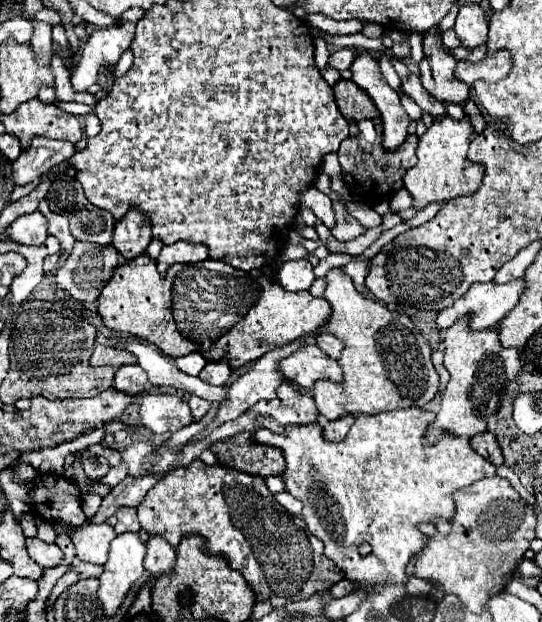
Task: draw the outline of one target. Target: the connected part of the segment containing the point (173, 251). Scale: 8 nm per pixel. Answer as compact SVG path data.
M177 241L175 245L161 249L161 255L157 259L157 269L159 269L161 277L165 277L167 267L171 267L173 263L197 263L203 259L207 259L205 245L187 245L187 243Z

